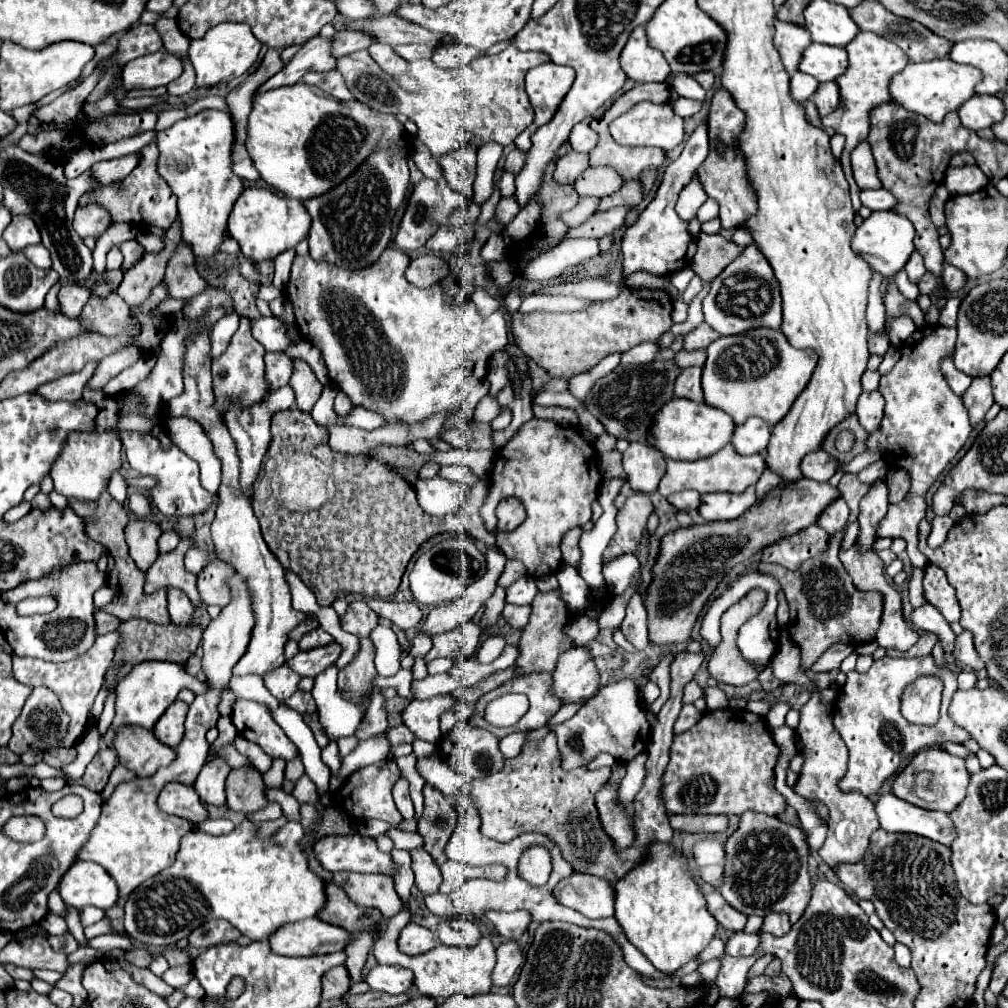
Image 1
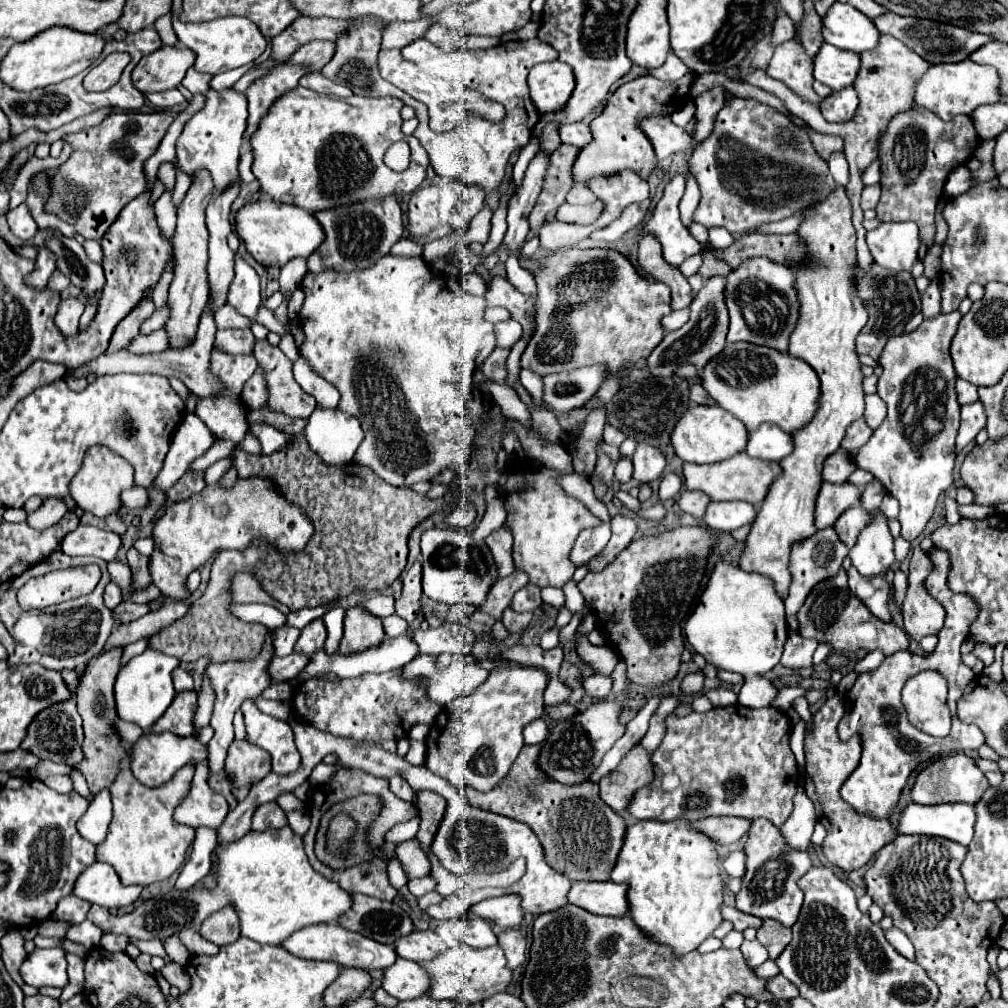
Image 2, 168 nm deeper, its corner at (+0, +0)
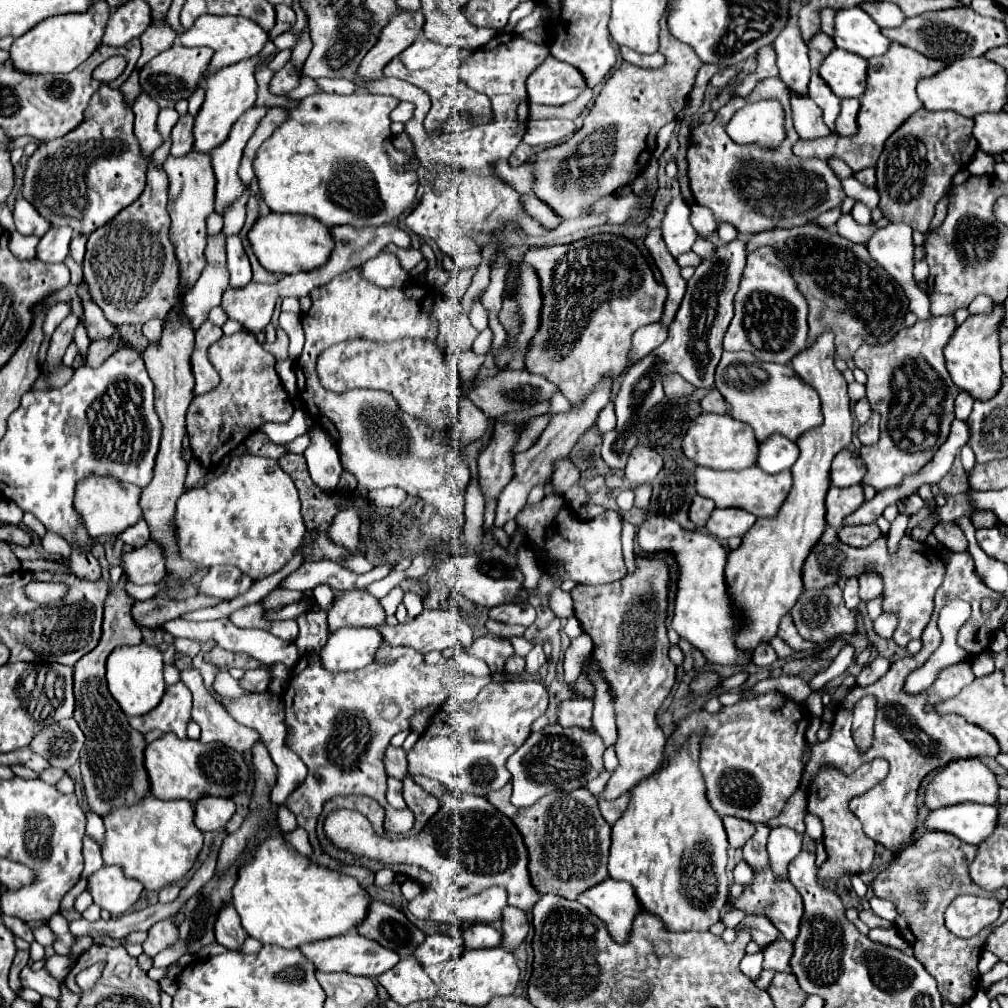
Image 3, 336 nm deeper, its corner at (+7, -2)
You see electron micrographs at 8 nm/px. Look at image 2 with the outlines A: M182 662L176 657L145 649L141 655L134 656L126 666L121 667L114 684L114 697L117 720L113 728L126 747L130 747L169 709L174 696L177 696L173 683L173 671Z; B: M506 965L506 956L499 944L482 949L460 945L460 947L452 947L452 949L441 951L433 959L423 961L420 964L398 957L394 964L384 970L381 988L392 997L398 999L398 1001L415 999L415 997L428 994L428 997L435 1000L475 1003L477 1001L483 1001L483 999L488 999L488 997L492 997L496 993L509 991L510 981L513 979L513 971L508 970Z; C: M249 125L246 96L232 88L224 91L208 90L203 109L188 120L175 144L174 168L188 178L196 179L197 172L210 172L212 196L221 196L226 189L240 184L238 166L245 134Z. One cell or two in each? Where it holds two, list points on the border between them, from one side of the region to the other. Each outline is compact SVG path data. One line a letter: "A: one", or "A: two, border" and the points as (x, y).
A: two, border (117, 718), (119, 717), (122, 720), (137, 724), (144, 732)
B: two, border (419, 964), (429, 979), (427, 993)
C: one

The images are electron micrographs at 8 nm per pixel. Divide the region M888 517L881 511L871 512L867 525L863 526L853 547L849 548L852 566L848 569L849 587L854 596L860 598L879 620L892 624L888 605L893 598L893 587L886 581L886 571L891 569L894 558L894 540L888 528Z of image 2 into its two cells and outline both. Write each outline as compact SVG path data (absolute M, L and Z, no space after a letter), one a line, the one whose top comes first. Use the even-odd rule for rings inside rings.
M881 511L871 512L853 547L849 548L852 566L866 577L891 569L894 540L888 528L888 517Z
M851 566L847 575L853 595L860 598L860 601L879 620L892 624L893 618L888 605L893 598L893 587L890 587L890 583L886 581L886 572L874 575L874 577L866 577Z

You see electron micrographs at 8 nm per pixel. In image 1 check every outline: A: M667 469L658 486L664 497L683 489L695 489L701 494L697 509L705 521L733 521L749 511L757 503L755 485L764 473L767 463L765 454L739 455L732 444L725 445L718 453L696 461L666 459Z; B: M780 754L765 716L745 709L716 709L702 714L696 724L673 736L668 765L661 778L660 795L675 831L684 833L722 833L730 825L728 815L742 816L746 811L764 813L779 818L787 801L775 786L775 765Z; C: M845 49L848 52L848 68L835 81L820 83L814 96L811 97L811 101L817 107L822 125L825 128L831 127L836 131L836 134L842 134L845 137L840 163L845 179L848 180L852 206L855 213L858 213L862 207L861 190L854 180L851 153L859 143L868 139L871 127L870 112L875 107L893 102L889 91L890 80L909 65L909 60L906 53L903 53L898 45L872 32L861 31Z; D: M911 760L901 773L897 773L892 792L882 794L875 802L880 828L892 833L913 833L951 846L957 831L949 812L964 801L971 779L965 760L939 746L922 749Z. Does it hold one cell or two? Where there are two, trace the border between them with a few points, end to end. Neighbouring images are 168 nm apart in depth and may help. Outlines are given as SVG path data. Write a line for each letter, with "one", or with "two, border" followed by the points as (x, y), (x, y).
A: two, border (753, 486), (751, 485), (739, 493), (717, 491), (701, 494)
B: two, border (669, 815), (707, 813), (725, 814), (727, 816)
C: two, border (835, 81), (840, 97), (838, 105), (828, 114), (820, 116)
D: two, border (891, 793), (923, 808), (948, 812)

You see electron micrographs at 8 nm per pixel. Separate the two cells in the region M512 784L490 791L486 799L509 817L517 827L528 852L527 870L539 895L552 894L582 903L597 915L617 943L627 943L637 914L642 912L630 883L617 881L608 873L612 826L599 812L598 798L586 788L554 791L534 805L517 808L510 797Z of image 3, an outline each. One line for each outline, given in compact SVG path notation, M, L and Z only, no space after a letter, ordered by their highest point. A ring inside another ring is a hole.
M508 783L501 789L490 791L486 799L509 817L523 836L528 852L527 870L531 885L539 895L552 894L576 900L583 892L609 878L612 826L601 816L598 798L589 790L554 791L524 808L512 805L511 794L512 784Z
M610 876L598 886L583 892L576 901L597 915L611 939L620 944L627 943L635 917L642 912L641 903L630 883Z

